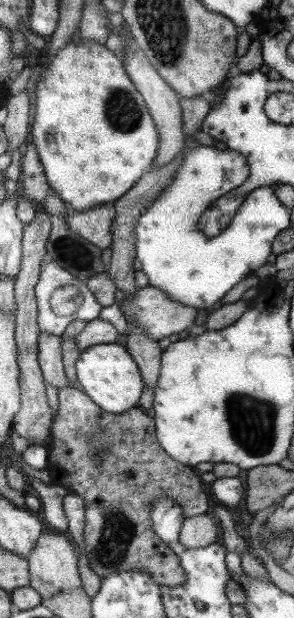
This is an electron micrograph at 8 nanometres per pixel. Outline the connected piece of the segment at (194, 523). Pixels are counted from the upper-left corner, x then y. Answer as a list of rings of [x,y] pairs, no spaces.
[[[203,514],[187,518],[180,531],[180,542],[187,549],[207,548],[219,537],[219,521],[212,515]]]

